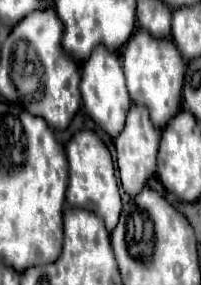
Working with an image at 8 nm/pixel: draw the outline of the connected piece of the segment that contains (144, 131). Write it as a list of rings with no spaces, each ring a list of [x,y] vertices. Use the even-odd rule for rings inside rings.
[[[133,105],[123,133],[115,139],[115,151],[117,151],[117,165],[119,165],[119,179],[127,195],[139,195],[141,187],[147,185],[147,181],[155,175],[157,169],[157,147],[159,147],[161,131],[153,127],[149,119],[149,111],[141,105]]]

